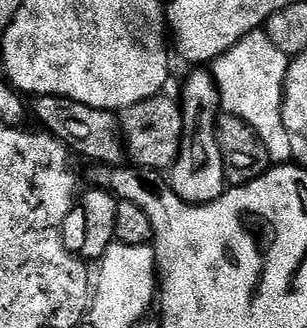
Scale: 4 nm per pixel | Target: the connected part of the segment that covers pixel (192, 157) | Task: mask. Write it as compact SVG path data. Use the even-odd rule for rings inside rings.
M194 70L180 88L182 106L182 145L178 160L168 169L168 183L186 204L207 204L220 198L228 185L224 174L224 158L216 146L214 127L220 115L218 87L206 70Z

